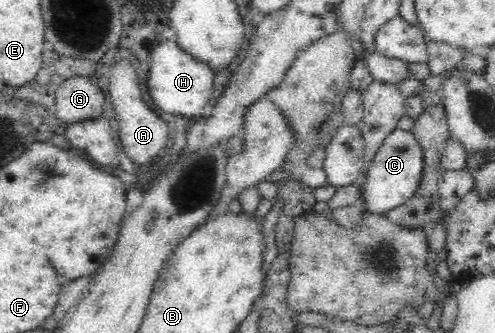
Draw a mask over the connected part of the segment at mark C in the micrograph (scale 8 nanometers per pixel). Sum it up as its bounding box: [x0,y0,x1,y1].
[360,129,424,215]

